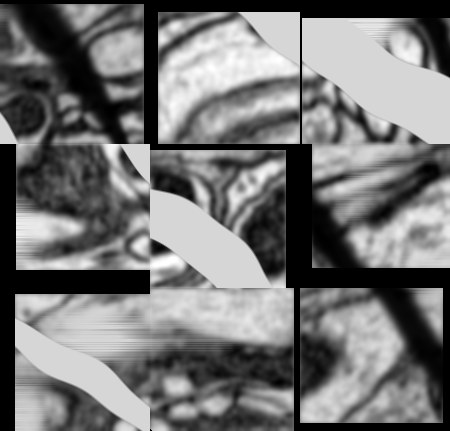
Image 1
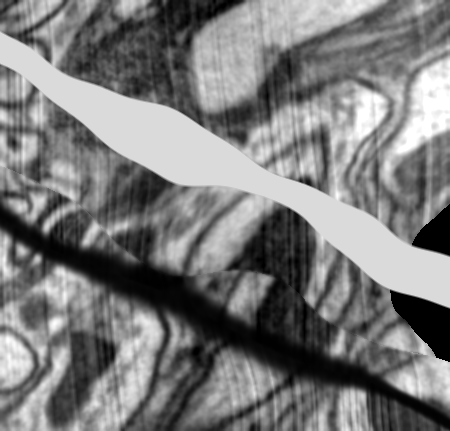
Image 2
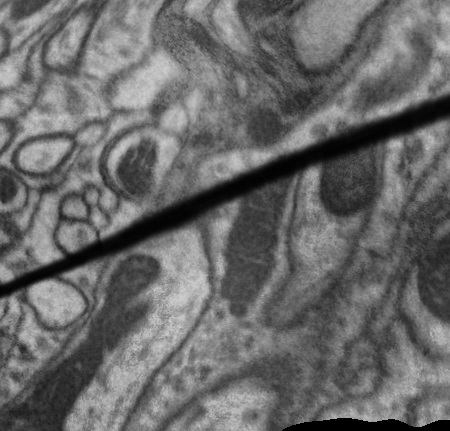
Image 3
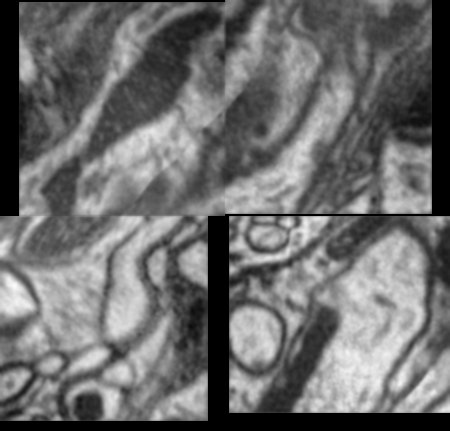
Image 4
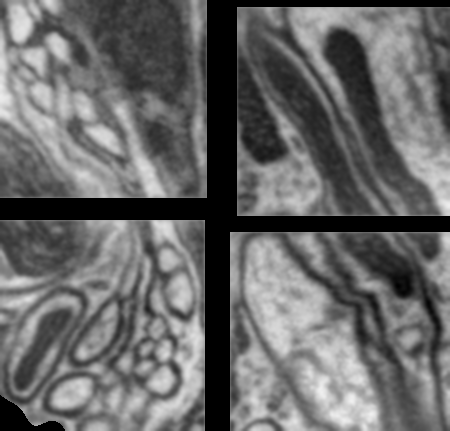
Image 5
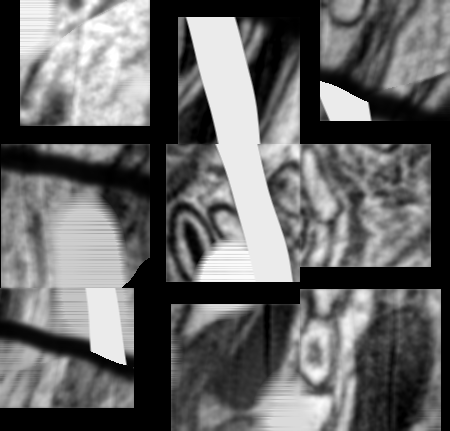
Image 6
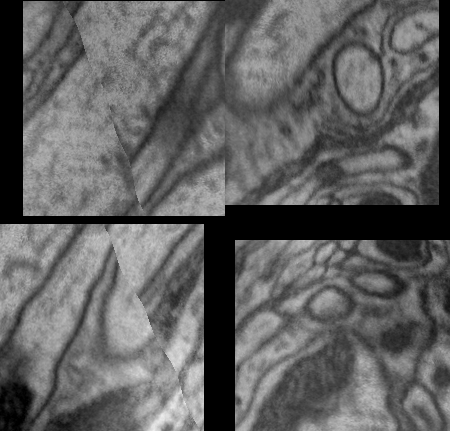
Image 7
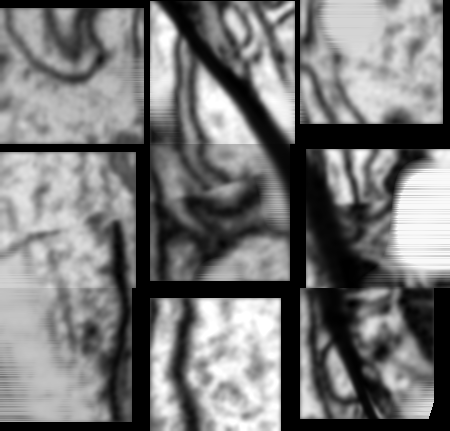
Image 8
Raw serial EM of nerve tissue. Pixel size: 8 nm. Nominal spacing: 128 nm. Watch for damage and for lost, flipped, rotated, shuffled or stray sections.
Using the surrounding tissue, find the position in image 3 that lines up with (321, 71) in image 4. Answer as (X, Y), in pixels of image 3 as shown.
(335, 241)

